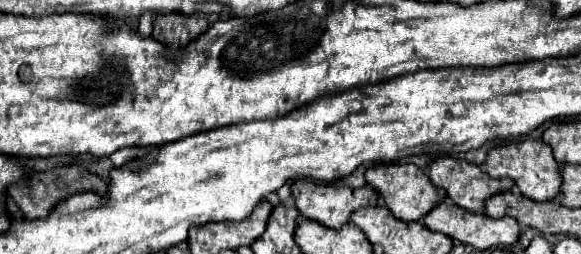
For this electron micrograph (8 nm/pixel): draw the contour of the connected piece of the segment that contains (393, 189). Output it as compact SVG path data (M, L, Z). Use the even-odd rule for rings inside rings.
M389 163L369 167L365 171L365 181L379 193L387 209L401 221L421 221L435 205L439 205L445 199L445 191L435 187L429 181L427 173L413 163Z

